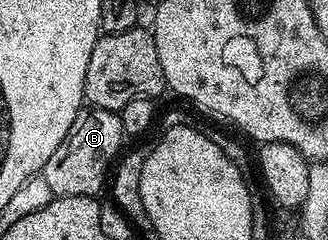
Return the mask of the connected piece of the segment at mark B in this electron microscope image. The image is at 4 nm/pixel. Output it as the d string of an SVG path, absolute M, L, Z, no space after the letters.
M98 106L82 108L75 116L75 124L71 124L63 144L55 148L51 160L47 160L45 165L43 176L53 195L58 198L100 195L104 186L106 189L115 159L122 153L121 141L126 141L126 138L118 111L104 110Z

